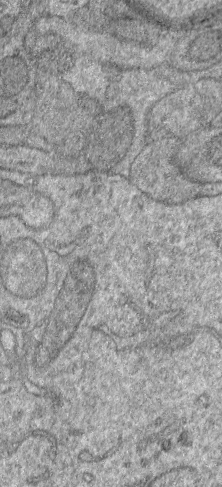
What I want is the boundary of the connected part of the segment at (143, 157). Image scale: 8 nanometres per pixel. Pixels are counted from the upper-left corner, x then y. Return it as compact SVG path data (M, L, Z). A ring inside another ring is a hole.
M168 136L149 142L133 161L129 181L151 198L167 204L180 204L198 197L202 184L188 178L175 162L182 140Z

